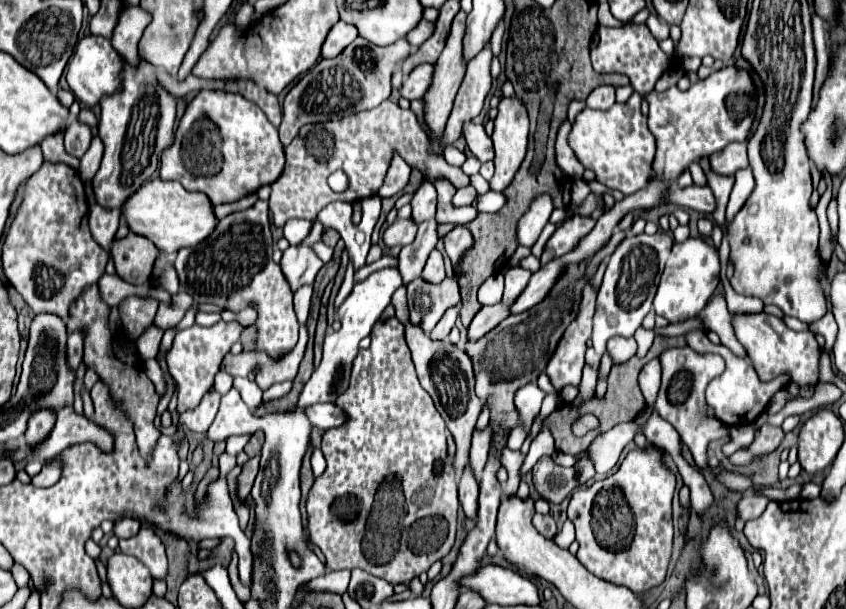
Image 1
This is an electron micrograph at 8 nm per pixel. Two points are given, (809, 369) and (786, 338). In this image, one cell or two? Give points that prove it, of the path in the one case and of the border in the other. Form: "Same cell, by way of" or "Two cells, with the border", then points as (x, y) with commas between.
Same cell, by way of (790, 345)

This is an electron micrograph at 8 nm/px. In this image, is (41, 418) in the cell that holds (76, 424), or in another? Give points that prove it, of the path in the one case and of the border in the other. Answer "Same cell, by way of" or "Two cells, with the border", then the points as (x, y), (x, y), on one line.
Two cells, with the border (23, 442), (29, 447), (34, 447), (42, 443), (42, 440), (47, 439), (51, 429), (55, 426), (56, 412)

